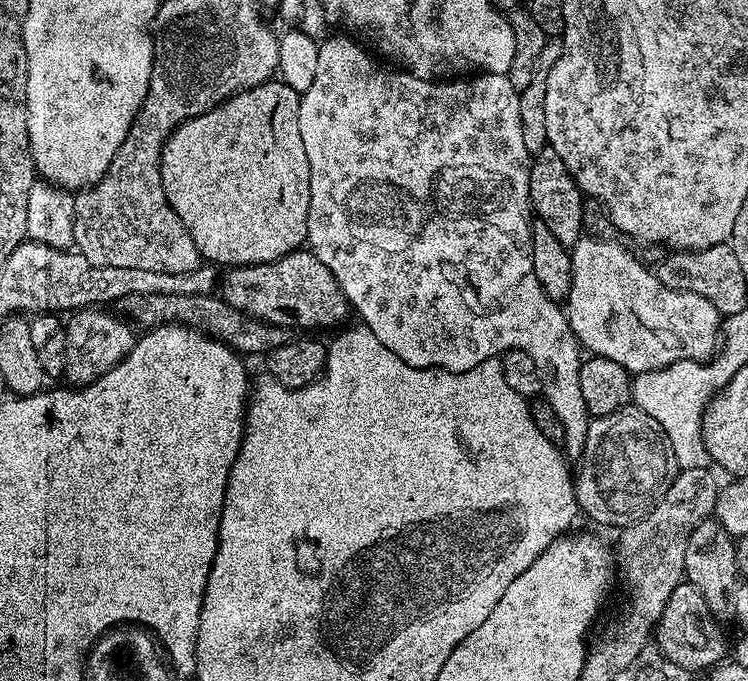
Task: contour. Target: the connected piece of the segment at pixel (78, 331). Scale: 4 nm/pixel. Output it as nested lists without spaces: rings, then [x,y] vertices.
[[[84,307],[73,311],[67,318],[68,328],[64,332],[66,342],[66,366],[63,379],[72,386],[93,384],[102,374],[106,374],[125,354],[132,349],[134,328],[119,315],[111,316],[108,310],[99,307]]]

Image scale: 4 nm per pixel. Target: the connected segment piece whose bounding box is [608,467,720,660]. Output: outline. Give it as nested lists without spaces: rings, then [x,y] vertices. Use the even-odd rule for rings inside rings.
[[[690,468],[677,471],[667,490],[661,496],[661,501],[652,508],[650,514],[638,522],[630,524],[619,531],[618,546],[616,545],[616,564],[622,570],[625,584],[632,588],[630,612],[621,614],[618,620],[618,638],[614,644],[608,644],[608,652],[632,652],[637,660],[644,655],[648,644],[650,646],[658,618],[665,610],[666,601],[685,579],[686,549],[690,535],[702,521],[709,519],[714,513],[720,482],[717,482],[713,469]]]

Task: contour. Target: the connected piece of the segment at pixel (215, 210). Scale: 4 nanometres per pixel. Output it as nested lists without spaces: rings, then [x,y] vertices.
[[[279,78],[268,80],[265,84],[254,86],[237,96],[223,100],[217,108],[206,114],[198,114],[198,118],[190,118],[182,122],[170,134],[168,141],[162,146],[160,155],[160,177],[162,190],[182,226],[194,238],[194,246],[201,257],[212,266],[239,266],[242,264],[269,264],[271,260],[282,258],[286,254],[297,251],[308,239],[308,215],[310,214],[310,162],[306,162],[306,146],[302,146],[302,130],[298,130],[298,110],[301,93],[296,92]]]

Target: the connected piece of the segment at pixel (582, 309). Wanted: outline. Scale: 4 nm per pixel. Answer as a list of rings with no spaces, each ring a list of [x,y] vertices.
[[[581,238],[570,250],[572,253],[572,281],[570,282],[570,294],[566,301],[566,315],[576,339],[591,355],[610,358],[610,362],[618,362],[618,366],[622,366],[630,374],[653,372],[683,360],[703,360],[705,362],[711,360],[716,355],[718,345],[722,340],[722,313],[716,309],[714,302],[706,302],[706,298],[702,298],[693,292],[679,292],[673,288],[668,288],[657,278],[651,267],[643,268],[621,244],[620,242],[612,243],[610,241]]]

